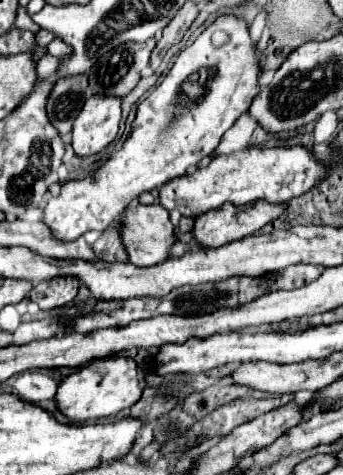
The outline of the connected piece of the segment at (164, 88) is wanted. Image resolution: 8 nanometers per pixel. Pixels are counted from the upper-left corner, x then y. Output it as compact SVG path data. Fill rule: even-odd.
M220 16L196 38L192 46L184 48L178 54L162 84L154 88L154 92L144 102L140 102L136 118L132 122L132 132L126 138L122 150L108 158L94 174L80 180L64 182L60 194L56 198L50 198L44 208L42 220L50 228L54 238L72 242L88 230L106 230L138 194L166 184L168 180L178 178L190 168L198 166L198 162L220 144L224 132L250 108L250 102L258 90L258 72L260 66L256 60L256 48L252 46L248 36L248 26L234 16ZM220 32L224 32L226 42L218 46L214 36Z

